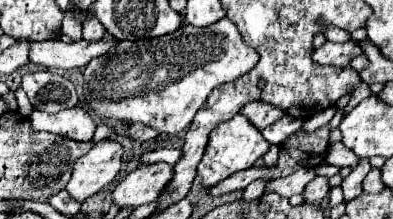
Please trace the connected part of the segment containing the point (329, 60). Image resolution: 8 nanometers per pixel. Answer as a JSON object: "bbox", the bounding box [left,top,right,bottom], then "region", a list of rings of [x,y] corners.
{"bbox":[312,42,362,68],"region":[[[324,42],[320,48],[314,50],[312,60],[314,60],[314,64],[320,64],[320,66],[346,68],[350,64],[350,60],[358,54],[362,54],[362,48],[354,42],[344,42],[344,44]]]}

